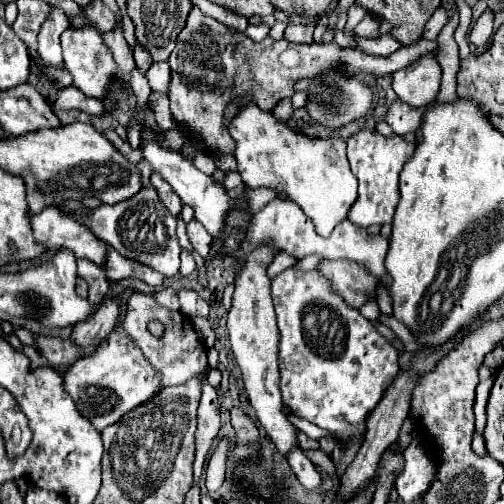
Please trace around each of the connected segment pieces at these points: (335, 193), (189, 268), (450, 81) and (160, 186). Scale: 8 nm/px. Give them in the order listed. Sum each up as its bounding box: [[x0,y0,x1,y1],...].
[[228,102,358,236],[180,248,196,276],[430,12,460,104],[150,172,182,216]]

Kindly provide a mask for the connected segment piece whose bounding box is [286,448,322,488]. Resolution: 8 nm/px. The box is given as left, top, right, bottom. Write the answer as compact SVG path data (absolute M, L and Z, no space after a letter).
M292 448L292 452L286 456L290 468L294 470L294 474L298 476L300 484L304 488L316 488L320 486L320 474L316 470L316 466L310 462L310 458L304 454L302 448Z

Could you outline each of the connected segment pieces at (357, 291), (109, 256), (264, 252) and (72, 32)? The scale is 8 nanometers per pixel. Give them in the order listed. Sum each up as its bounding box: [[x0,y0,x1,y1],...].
[[316,260,376,308],[104,244,164,286],[228,246,298,456],[60,26,130,98]]

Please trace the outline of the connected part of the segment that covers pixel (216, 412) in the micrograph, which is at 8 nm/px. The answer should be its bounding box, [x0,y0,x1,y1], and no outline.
[196,374,220,480]

